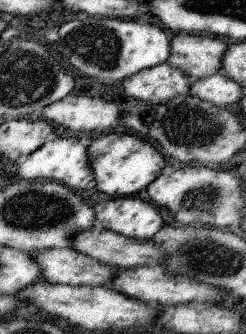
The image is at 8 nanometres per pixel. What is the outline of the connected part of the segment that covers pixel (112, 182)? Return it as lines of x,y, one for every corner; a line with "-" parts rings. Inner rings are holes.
114,132
94,134
94,140
88,146
88,164
94,174
96,190
112,198
136,196
142,188
146,188
152,180
156,180
162,172
168,170
164,158
146,142
146,138

